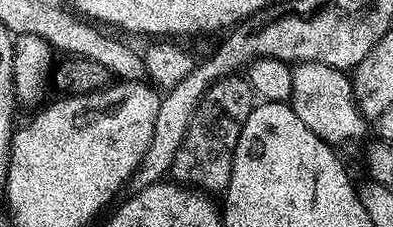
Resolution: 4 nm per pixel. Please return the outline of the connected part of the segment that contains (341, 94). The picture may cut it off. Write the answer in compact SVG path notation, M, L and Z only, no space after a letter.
M318 62L298 63L293 69L290 106L303 124L329 145L364 134L367 120L358 112L353 100L352 79L342 70Z

